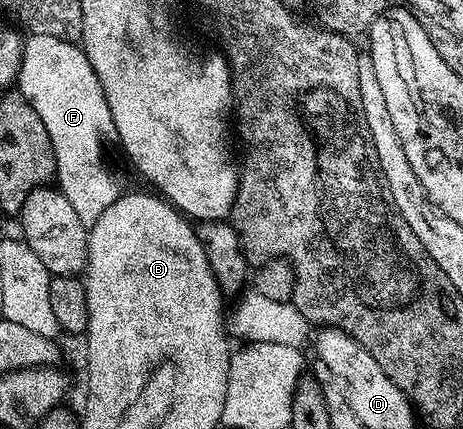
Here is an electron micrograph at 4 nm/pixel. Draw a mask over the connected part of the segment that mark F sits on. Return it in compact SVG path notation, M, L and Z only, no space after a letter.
M31 34L22 44L22 68L18 73L16 89L19 94L36 108L36 116L44 120L44 128L48 130L48 140L52 140L54 158L58 161L56 171L56 186L62 195L72 204L76 216L87 224L93 224L100 219L108 208L115 204L120 195L118 182L106 163L106 150L102 147L102 137L111 133L114 121L106 103L100 80L90 63L90 55L81 50L78 42L65 42L56 36L40 36Z

